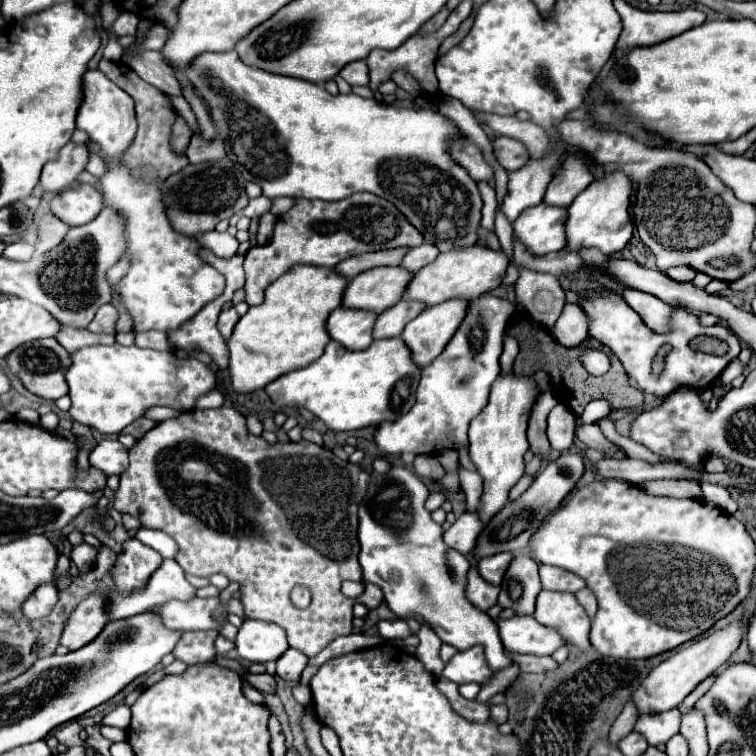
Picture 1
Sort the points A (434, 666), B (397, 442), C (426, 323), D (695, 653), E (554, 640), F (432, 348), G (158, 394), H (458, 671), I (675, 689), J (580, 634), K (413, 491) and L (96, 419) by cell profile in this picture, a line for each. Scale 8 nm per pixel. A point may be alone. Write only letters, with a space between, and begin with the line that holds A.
A
B
C F
D I
E
G L
H
J
K

